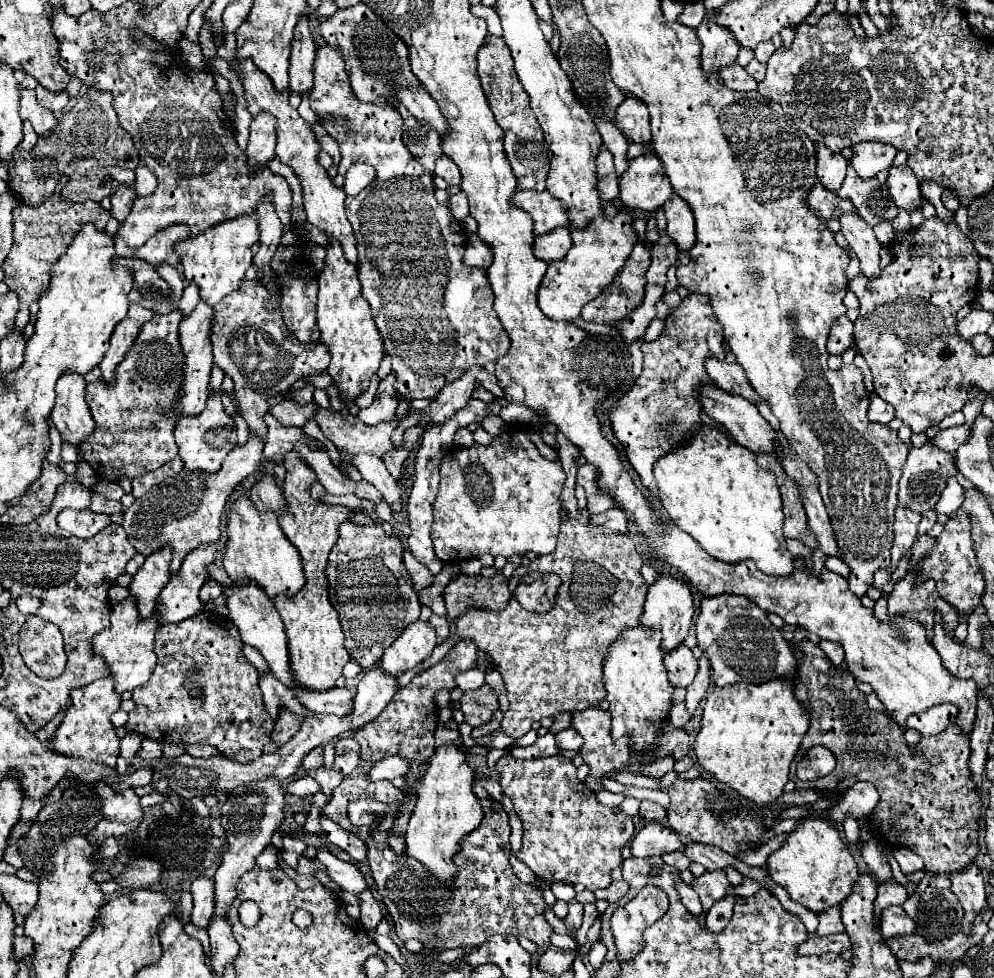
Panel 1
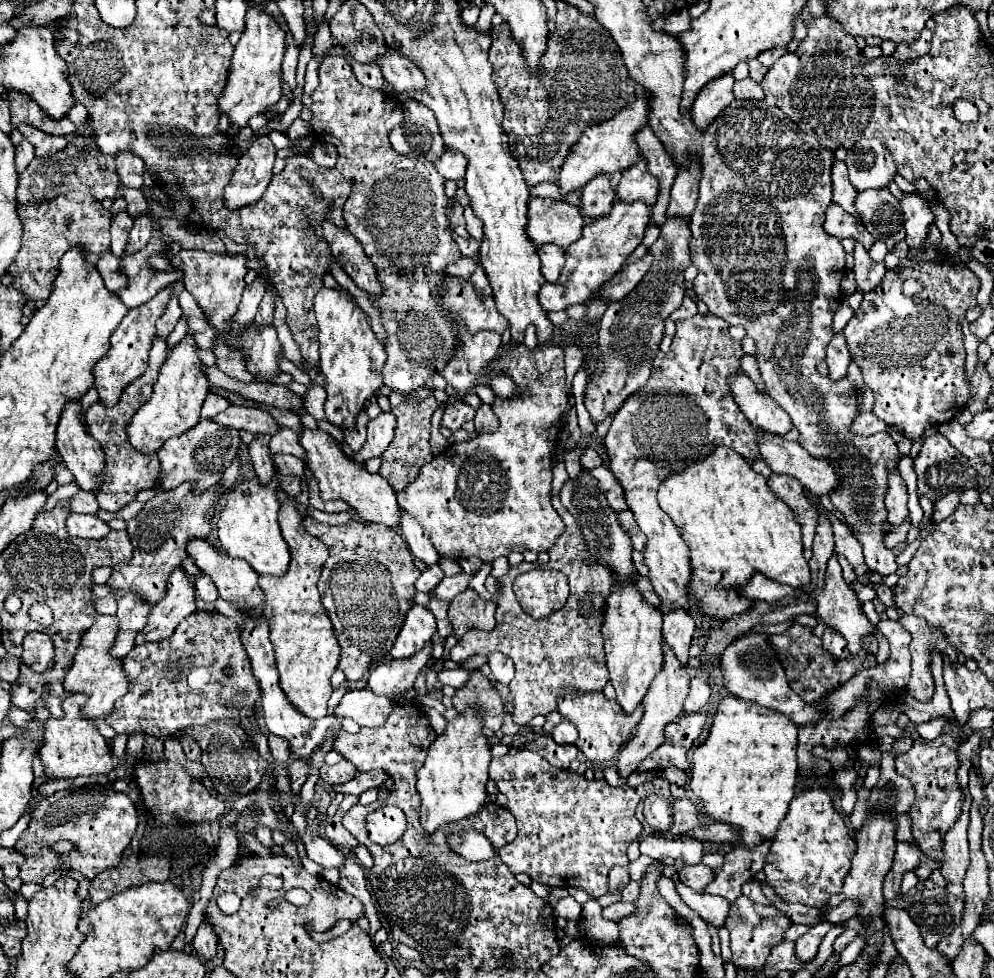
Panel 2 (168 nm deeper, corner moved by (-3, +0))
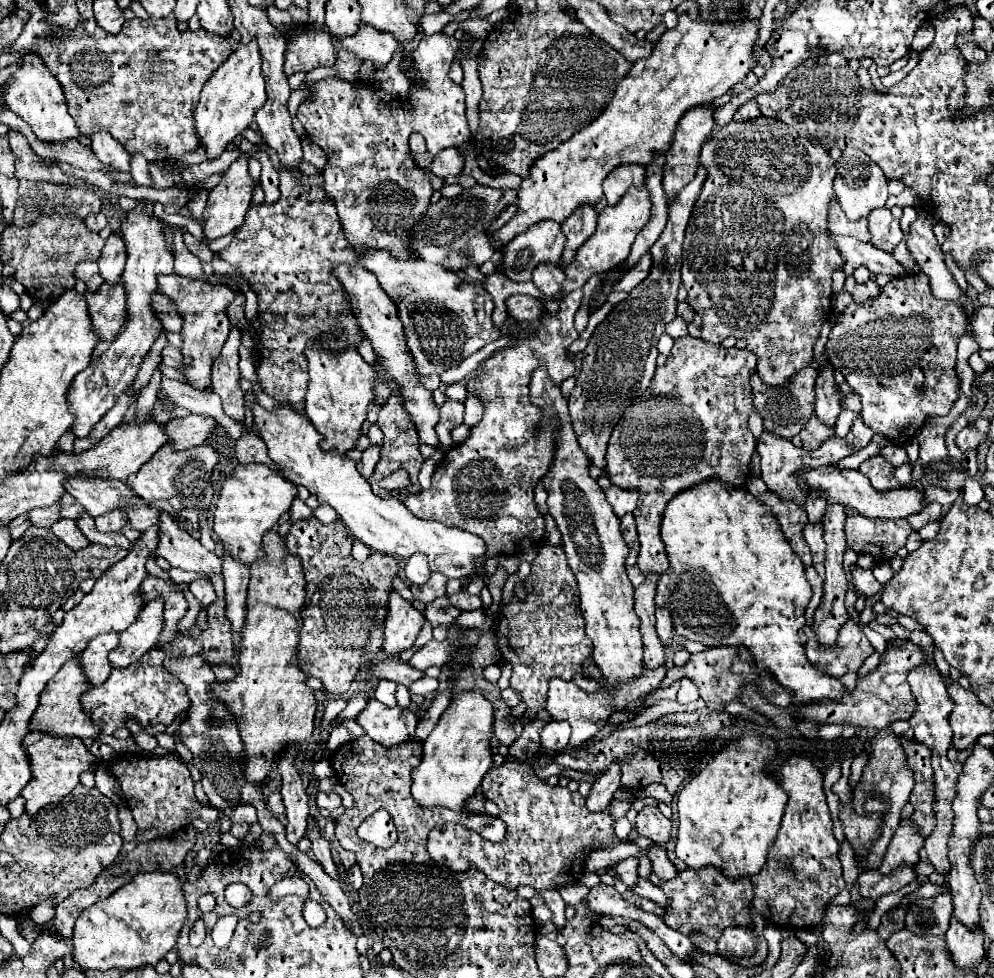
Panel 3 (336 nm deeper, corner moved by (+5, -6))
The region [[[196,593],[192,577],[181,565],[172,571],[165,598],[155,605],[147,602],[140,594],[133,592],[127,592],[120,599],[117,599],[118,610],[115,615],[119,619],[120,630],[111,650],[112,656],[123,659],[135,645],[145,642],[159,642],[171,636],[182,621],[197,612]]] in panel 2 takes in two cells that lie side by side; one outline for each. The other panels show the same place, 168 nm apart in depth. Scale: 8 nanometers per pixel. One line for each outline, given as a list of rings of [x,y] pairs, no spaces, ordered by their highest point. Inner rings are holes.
[[[182,565],[177,566],[169,578],[165,598],[155,604],[148,623],[135,638],[135,645],[159,642],[171,636],[182,621],[197,612],[196,593],[190,574]]]
[[[127,592],[117,599],[117,604],[115,615],[119,619],[120,630],[111,653],[115,658],[123,659],[135,646],[135,638],[148,623],[150,612],[155,605],[133,592]]]

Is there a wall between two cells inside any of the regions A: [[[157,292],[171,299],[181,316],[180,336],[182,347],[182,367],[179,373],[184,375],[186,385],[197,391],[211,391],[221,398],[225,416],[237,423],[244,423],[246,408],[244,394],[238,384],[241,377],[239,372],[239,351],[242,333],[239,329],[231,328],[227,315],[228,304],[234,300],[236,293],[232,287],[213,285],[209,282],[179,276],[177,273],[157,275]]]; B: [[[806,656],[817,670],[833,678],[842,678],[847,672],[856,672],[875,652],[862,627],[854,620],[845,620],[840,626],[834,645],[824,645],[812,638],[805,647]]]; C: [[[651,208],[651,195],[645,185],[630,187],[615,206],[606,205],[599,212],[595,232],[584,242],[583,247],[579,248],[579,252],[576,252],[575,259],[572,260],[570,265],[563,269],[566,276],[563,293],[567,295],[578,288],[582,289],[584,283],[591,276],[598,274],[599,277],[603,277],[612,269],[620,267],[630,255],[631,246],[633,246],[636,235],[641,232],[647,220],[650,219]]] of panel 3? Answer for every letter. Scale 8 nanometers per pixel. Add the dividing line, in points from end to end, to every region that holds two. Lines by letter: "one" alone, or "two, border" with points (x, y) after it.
A: two, border (231, 328), (211, 366), (211, 390)
B: one
C: one

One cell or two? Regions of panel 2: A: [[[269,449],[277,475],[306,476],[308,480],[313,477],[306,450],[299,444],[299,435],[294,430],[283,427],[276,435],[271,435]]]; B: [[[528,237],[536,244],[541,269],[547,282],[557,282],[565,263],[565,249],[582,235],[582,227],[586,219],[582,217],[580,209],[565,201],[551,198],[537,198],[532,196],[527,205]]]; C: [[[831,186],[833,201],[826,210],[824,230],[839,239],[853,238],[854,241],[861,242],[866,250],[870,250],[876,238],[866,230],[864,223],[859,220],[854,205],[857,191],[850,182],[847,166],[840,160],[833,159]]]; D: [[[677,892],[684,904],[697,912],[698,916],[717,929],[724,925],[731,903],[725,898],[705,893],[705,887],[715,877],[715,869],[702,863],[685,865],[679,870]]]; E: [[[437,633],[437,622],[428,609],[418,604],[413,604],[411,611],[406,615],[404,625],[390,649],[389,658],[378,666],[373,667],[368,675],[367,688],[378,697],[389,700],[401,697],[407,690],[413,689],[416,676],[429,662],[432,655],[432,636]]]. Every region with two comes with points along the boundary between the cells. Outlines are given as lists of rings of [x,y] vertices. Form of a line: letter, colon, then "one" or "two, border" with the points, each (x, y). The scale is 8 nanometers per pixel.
A: two, border (272, 455), (279, 452), (297, 456), (303, 462), (304, 475)
B: two, border (537, 247), (544, 243), (552, 242), (565, 248)
C: two, border (833, 201), (846, 210), (858, 217)
D: two, border (679, 883), (681, 882), (695, 891), (704, 893)
E: two, border (431, 643), (429, 642), (418, 652), (410, 656), (397, 659), (389, 658)

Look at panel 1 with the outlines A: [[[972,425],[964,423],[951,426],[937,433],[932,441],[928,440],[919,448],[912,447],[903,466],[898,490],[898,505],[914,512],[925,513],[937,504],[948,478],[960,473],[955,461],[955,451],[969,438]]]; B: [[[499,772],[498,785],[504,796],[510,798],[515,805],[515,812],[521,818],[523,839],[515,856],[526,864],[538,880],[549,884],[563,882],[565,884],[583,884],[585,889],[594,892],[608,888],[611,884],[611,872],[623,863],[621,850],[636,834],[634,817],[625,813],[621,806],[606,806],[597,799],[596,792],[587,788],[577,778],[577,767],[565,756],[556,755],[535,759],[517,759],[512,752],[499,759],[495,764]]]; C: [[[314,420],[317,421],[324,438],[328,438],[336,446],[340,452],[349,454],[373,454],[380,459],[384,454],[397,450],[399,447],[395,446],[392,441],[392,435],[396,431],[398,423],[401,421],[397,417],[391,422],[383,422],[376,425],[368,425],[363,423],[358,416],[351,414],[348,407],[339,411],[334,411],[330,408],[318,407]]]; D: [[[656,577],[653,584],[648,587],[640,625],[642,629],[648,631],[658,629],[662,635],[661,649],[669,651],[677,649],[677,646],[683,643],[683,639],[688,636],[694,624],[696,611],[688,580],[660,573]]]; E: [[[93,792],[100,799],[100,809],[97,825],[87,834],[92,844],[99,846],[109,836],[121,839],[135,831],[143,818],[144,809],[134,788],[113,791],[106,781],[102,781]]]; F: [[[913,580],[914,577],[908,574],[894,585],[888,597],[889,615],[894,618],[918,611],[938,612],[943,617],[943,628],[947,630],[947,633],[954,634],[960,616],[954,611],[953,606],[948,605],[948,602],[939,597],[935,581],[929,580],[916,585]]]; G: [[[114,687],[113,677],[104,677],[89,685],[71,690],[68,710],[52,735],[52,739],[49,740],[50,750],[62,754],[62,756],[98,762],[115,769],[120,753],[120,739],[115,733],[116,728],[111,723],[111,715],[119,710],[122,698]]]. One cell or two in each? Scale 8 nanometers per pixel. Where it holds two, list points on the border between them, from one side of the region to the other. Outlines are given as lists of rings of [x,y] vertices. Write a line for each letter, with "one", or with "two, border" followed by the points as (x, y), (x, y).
A: two, border (932, 440), (938, 447), (954, 454)
B: one
C: one
D: one
E: one
F: one
G: one

